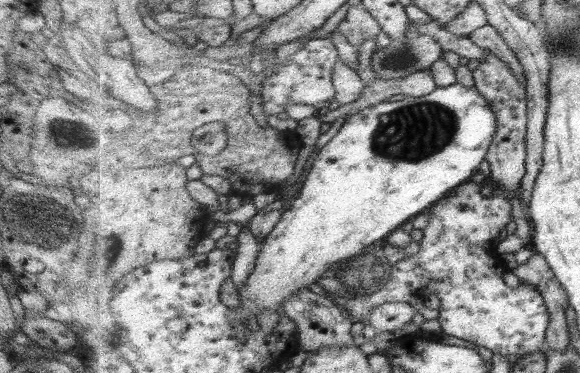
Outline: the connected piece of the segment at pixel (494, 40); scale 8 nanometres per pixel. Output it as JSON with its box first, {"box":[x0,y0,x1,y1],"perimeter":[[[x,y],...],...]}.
{"box":[469,24,526,87],"perimeter":[[[488,24],[486,27],[474,31],[469,37],[480,47],[488,49],[491,53],[494,53],[497,56],[502,57],[504,61],[507,61],[515,71],[521,84],[526,87],[526,78],[524,78],[525,69],[523,68],[519,57],[515,54],[515,51],[506,43],[506,41],[504,41],[504,37],[500,35],[496,27],[492,27],[492,25]]]}

